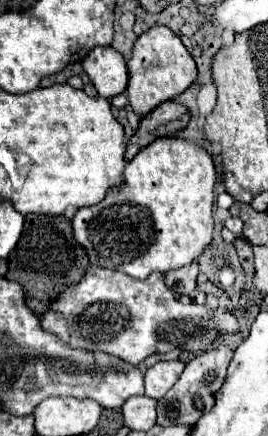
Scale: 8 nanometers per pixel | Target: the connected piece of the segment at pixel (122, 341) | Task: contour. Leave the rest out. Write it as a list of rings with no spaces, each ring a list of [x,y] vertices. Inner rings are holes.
[[[89,266],[83,280],[71,288],[67,288],[51,306],[47,314],[41,316],[43,328],[55,332],[59,340],[69,344],[71,348],[87,350],[87,352],[109,352],[129,364],[141,364],[151,354],[167,354],[171,350],[181,350],[189,354],[201,354],[207,350],[213,350],[215,344],[219,344],[225,336],[233,336],[239,332],[239,318],[223,308],[207,308],[197,304],[181,304],[173,298],[173,292],[165,286],[163,274],[153,272],[145,280],[135,280],[123,272],[107,270]]]

